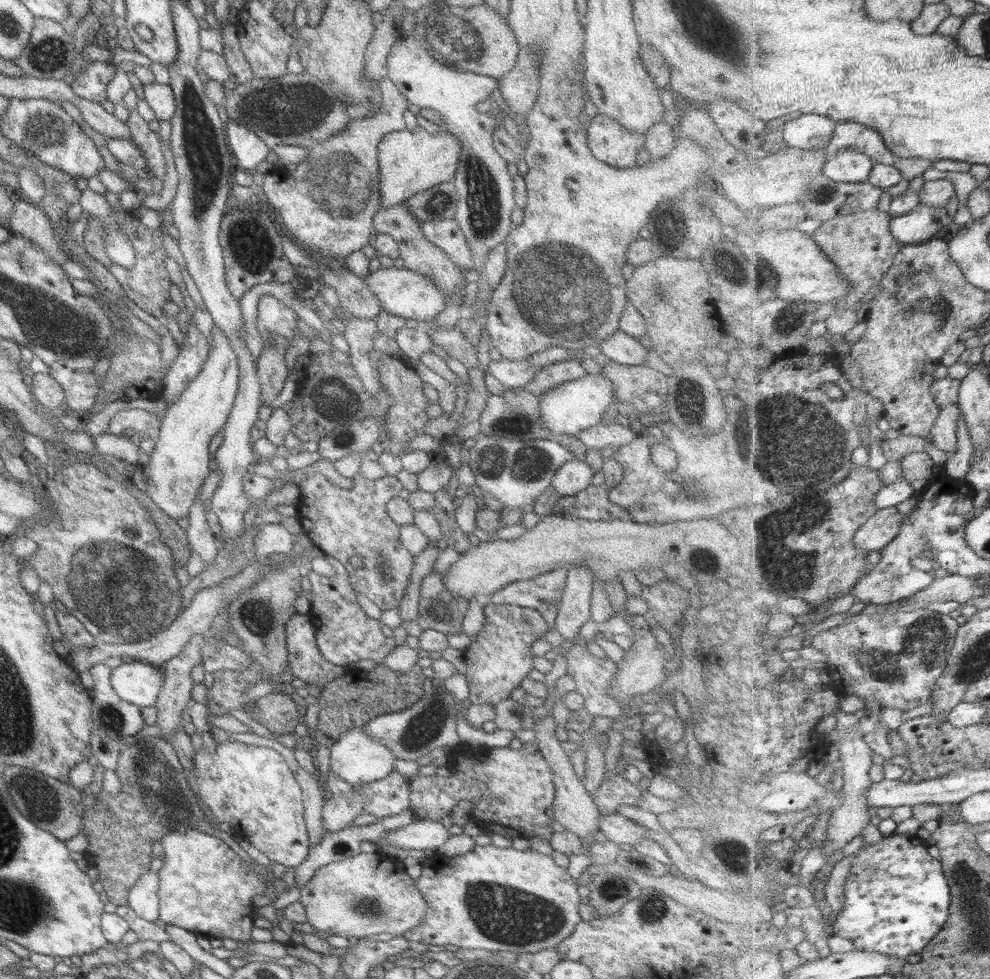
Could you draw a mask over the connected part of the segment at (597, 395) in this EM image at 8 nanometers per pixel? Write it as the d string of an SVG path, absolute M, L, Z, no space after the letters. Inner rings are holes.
M599 373L563 382L538 396L541 422L555 438L563 435L577 437L578 432L599 423L610 404L614 404L613 388Z

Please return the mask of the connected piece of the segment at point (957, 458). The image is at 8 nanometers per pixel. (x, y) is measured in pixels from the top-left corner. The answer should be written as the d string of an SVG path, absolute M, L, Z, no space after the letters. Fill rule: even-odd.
M964 415L959 416L957 420L957 450L947 456L942 470L945 474L953 479L965 479L968 470L972 464L972 454L974 446L971 441L966 422L964 422Z

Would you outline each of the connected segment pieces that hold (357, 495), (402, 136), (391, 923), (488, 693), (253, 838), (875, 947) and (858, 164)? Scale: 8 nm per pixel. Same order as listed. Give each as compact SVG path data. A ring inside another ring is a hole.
M320 473L303 475L298 487L300 496L295 505L296 517L303 523L302 532L317 546L320 554L334 558L345 567L349 584L356 595L369 599L380 611L397 608L406 594L414 557L398 540L398 526L387 516L385 505L397 496L402 484L396 477L387 475L369 480L357 474L351 480L353 487L350 489L330 483Z
M422 128L405 129L387 132L376 146L377 178L379 191L379 208L391 208L406 201L410 196L429 190L442 182L451 182L457 168L459 158L459 143L454 140L450 132L441 130L437 134L429 133Z
M379 851L374 854L356 852L352 856L341 857L335 862L321 866L299 889L298 901L306 915L305 923L313 930L345 939L354 938L357 941L372 938L381 933L395 935L395 937L403 936L407 930L421 923L426 909L426 902L421 893L418 893L414 880L405 873L403 866Z
M486 602L482 611L485 617L484 625L471 637L470 645L464 651L466 673L463 680L468 688L466 703L486 702L494 705L509 698L510 692L520 686L521 680L532 669L532 642L549 631L540 615L541 611Z
M225 741L215 745L212 751L205 747L195 749L192 754L191 774L195 777L195 791L215 823L237 826L244 834L244 840L269 859L285 868L294 868L308 854L309 840L303 820L301 790L291 770L277 751L271 748L248 745L238 741Z
M890 835L880 842L867 844L853 858L844 885L843 908L833 922L835 936L851 940L862 951L880 952L900 959L920 955L924 948L943 931L952 908L952 887L944 867L929 852L927 844L917 836Z
M844 148L833 151L823 173L835 182L867 182L874 166L870 156L853 148Z

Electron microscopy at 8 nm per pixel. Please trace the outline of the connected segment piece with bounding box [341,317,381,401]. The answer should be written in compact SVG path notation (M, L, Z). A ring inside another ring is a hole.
M351 317L348 320L342 319L341 324L341 333L348 346L348 364L353 368L357 380L360 381L362 398L368 401L367 398L377 394L381 388L378 373L368 357L376 334L375 320Z

